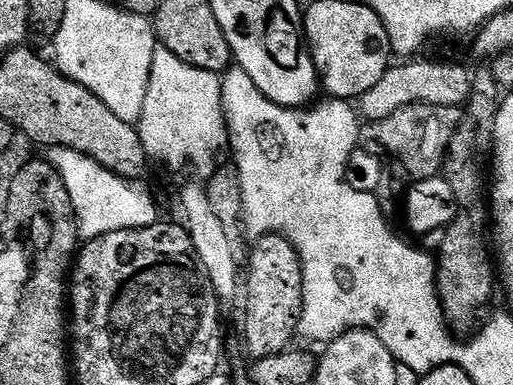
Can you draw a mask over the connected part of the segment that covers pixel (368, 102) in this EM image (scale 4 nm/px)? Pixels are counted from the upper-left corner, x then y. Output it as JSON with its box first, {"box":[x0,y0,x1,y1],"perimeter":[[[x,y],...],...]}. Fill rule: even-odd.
{"box":[358,61,472,123],"perimeter":[[[404,61],[401,67],[389,66],[388,71],[365,95],[358,100],[358,111],[365,120],[372,123],[380,123],[390,118],[404,108],[415,108],[418,103],[429,103],[430,105],[446,105],[447,107],[460,107],[467,103],[469,95],[472,94],[472,75],[464,67],[456,63],[412,63],[416,61]]]}

